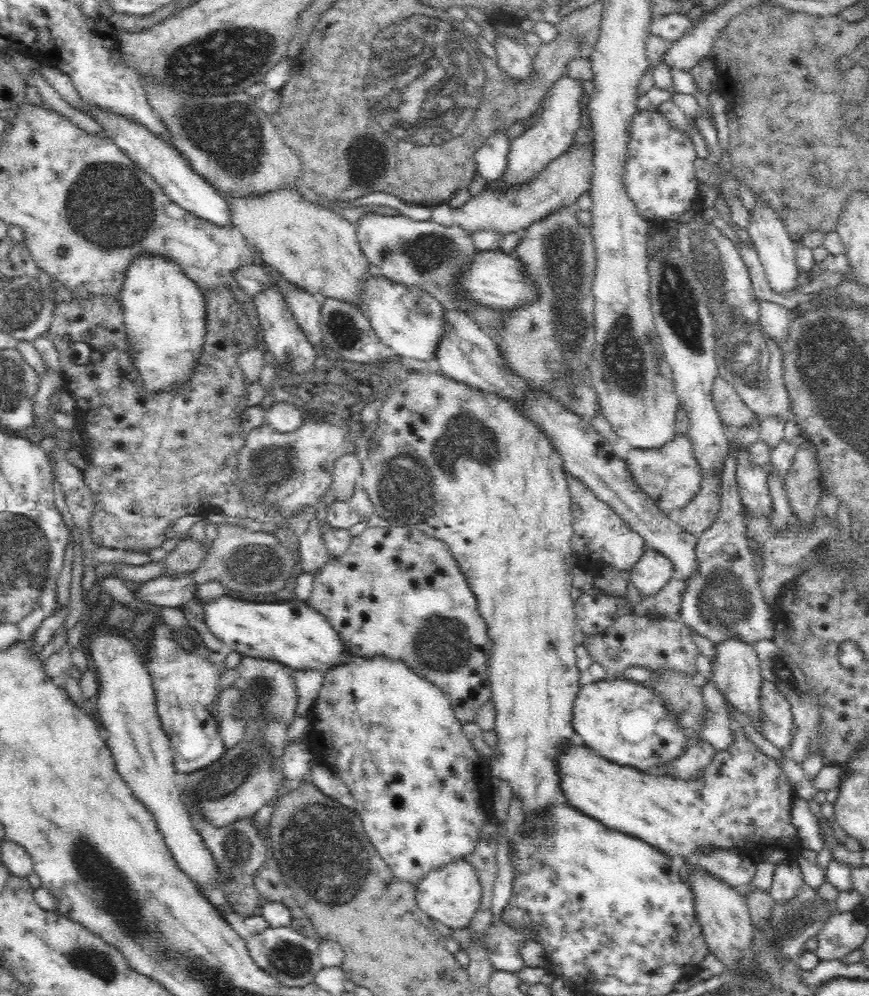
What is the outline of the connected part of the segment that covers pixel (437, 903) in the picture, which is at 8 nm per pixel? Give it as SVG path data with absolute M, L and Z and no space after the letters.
M460 857L426 872L418 880L414 896L425 917L460 930L465 928L480 904L481 885L471 862L466 857Z

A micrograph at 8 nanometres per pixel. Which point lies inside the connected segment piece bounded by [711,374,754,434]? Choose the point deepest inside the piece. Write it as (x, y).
(733, 412)

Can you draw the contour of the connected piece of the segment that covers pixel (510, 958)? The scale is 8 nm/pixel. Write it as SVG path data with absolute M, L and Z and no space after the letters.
M504 924L492 926L489 936L489 948L490 959L494 961L494 967L496 967L496 970L518 974L518 972L525 966L524 961L520 960L519 948L521 943L526 940L530 940L530 938L521 930L512 930Z

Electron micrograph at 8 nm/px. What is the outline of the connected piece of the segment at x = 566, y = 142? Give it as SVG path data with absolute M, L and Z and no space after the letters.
M567 75L562 76L554 90L544 100L544 112L536 124L530 126L520 136L512 138L507 154L506 166L502 176L493 181L485 183L484 191L495 192L495 194L510 194L520 190L522 186L534 183L534 180L550 166L550 162L558 158L576 140L580 126L580 98L582 87L578 81Z

